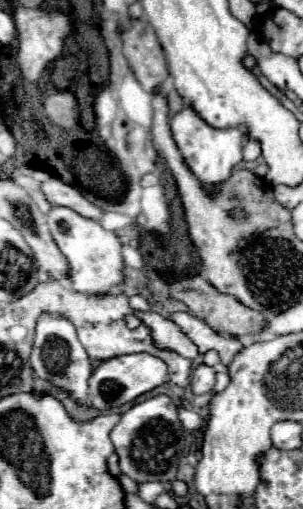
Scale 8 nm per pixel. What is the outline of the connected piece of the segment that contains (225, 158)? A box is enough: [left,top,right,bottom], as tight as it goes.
[170,108,242,198]

